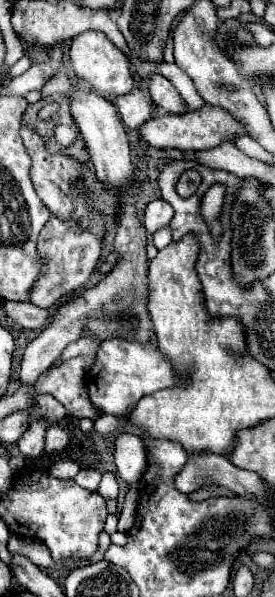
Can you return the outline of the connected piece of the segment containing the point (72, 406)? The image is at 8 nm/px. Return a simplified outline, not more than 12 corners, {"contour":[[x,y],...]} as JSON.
{"contour":[[92,333],[62,351],[34,389],[50,393],[78,419],[94,421],[84,375],[98,337]]}

